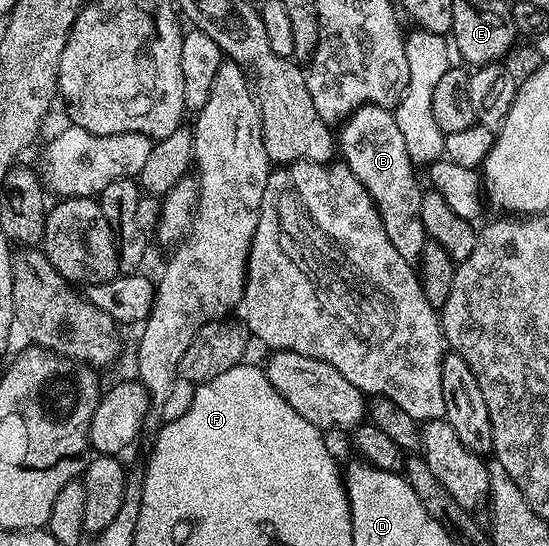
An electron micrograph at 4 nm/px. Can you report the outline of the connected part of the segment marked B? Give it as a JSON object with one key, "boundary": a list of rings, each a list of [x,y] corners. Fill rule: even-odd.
{"boundary":[[[364,103],[342,120],[339,129],[337,151],[342,162],[347,164],[375,202],[381,225],[394,248],[409,264],[418,264],[423,246],[429,242],[419,216],[423,191],[415,181],[417,169],[411,162],[409,149],[405,147],[405,140],[397,127],[394,114],[376,103]]]}

